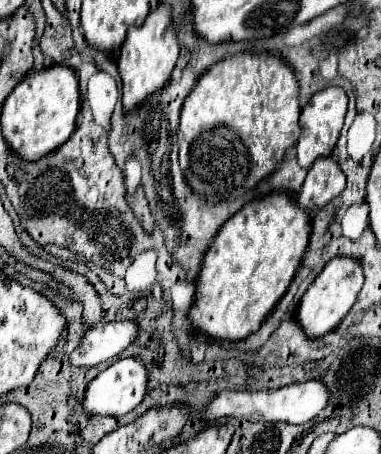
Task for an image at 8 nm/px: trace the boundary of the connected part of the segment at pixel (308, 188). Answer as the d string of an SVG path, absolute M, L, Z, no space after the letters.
M320 157L308 169L308 177L298 195L298 205L312 213L324 207L336 195L340 195L344 187L346 187L346 177L340 165L332 157Z

